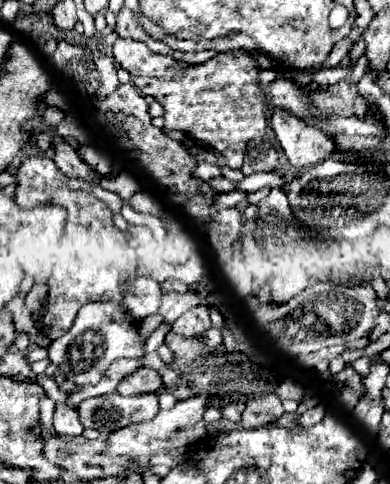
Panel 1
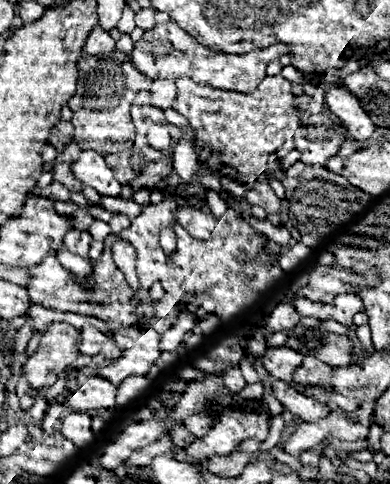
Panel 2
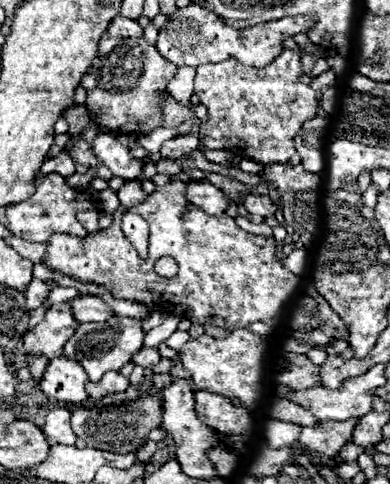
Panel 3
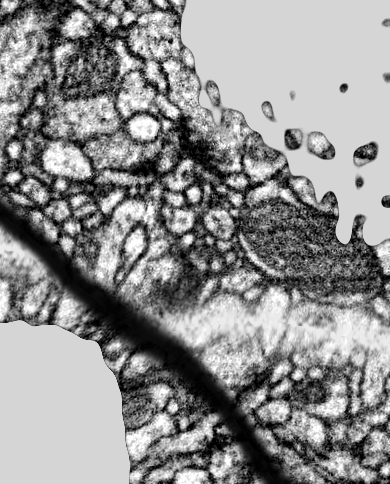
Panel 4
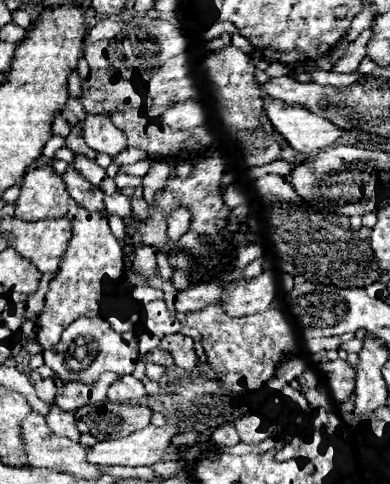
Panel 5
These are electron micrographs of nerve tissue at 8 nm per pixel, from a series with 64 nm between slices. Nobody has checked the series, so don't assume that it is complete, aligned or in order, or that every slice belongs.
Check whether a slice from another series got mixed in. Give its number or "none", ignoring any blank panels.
none

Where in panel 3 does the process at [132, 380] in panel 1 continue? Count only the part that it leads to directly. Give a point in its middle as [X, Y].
[113, 383]

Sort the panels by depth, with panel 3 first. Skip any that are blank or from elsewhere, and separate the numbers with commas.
3, 2, 4, 5, 1

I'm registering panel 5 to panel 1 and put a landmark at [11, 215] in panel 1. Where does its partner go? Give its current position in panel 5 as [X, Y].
[13, 228]

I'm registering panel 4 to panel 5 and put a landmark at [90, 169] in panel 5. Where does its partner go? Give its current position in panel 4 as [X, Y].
[42, 195]

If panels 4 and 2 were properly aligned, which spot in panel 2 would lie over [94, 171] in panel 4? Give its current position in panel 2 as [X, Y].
[115, 180]

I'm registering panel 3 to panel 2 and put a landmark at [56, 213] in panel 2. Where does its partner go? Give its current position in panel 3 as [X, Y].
[63, 187]

